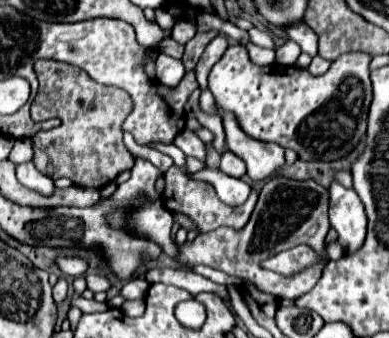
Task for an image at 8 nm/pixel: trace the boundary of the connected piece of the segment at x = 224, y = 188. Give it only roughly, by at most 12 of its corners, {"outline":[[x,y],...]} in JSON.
{"outline":[[209,169],[195,177],[211,181],[217,197],[231,207],[247,201],[251,187],[243,179]]}

